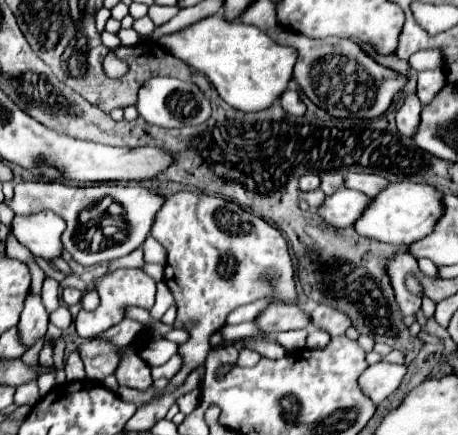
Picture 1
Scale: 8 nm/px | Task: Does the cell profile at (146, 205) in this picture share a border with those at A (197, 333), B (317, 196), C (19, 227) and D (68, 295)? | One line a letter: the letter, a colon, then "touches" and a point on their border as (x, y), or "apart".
A: touches (155, 216)
B: apart
C: touches (52, 212)
D: apart

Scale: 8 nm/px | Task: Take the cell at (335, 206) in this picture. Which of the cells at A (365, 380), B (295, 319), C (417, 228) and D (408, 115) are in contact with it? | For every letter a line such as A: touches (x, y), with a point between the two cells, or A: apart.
A: apart
B: apart
C: touches (363, 212)
D: apart

